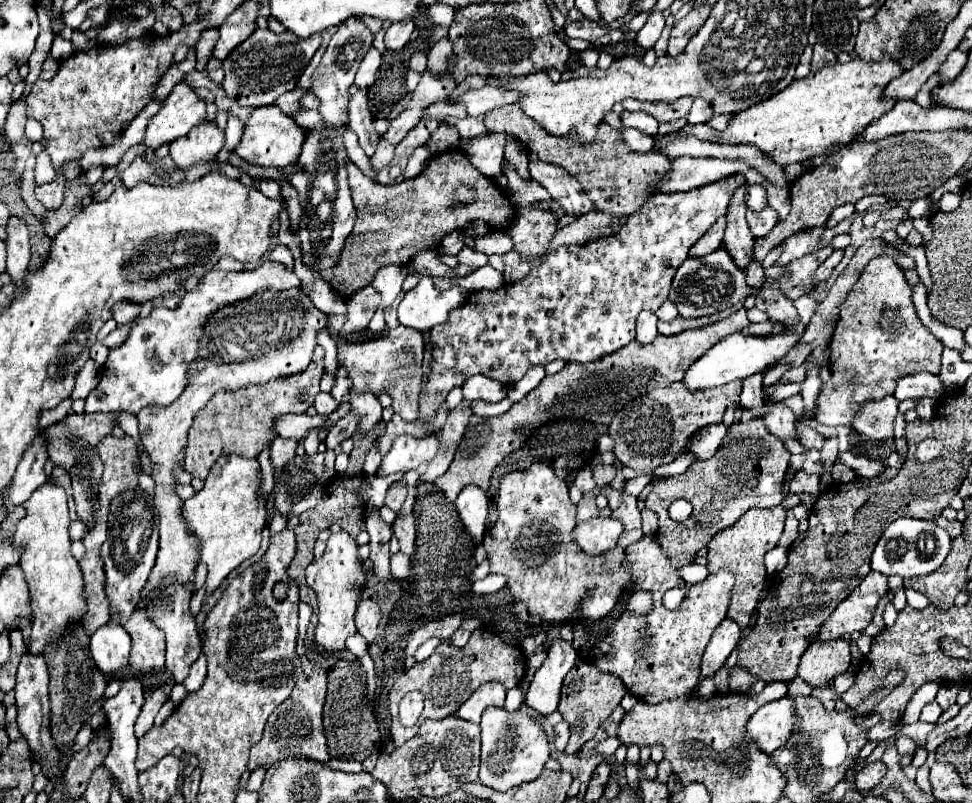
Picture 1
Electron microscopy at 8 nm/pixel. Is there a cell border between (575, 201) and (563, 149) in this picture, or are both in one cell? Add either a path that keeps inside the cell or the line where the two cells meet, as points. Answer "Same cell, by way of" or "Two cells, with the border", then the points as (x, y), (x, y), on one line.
Two cells, with the border (528, 156), (535, 156), (539, 158), (539, 161), (558, 165), (573, 175), (591, 198), (591, 201), (593, 201), (594, 210)

